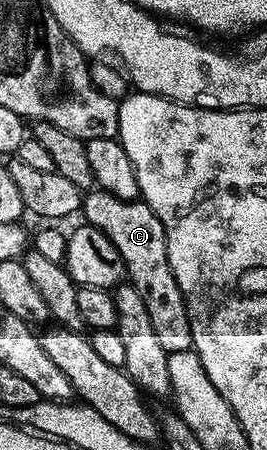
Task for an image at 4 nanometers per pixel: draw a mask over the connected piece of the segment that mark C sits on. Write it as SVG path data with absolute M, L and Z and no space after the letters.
M94 187L84 193L80 215L84 223L95 226L95 230L103 230L103 234L107 234L111 242L115 242L115 250L119 250L125 263L128 283L132 284L135 290L139 290L144 304L147 305L151 327L155 330L157 341L163 345L163 350L169 353L190 351L193 339L187 306L167 258L165 227L163 222L159 222L151 206L147 206L140 198L136 200L115 198L115 194Z

